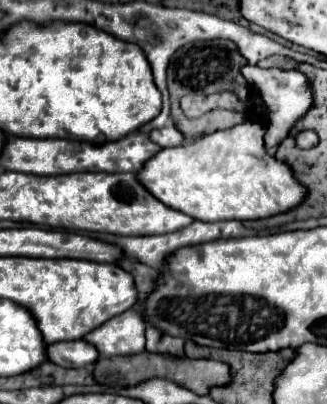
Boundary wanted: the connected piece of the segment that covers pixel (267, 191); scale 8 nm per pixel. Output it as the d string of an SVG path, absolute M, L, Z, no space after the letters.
M241 123L231 127L229 131L215 131L213 135L205 135L197 141L181 143L177 147L161 149L159 155L153 155L149 163L145 163L143 171L137 173L137 181L147 187L161 203L173 207L175 211L183 211L191 219L199 221L223 221L223 219L263 219L269 215L277 215L281 211L289 211L289 207L297 207L307 191L301 191L301 185L293 179L293 171L285 167L285 163L267 155L263 145L265 127L261 123Z

